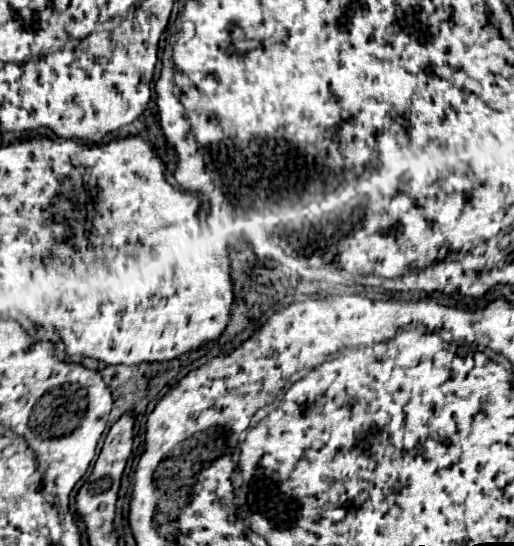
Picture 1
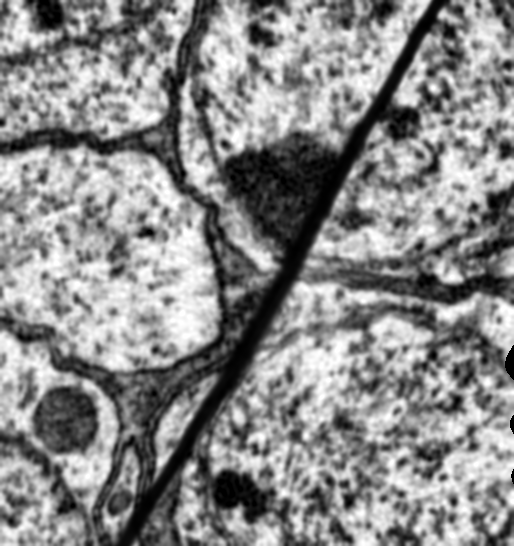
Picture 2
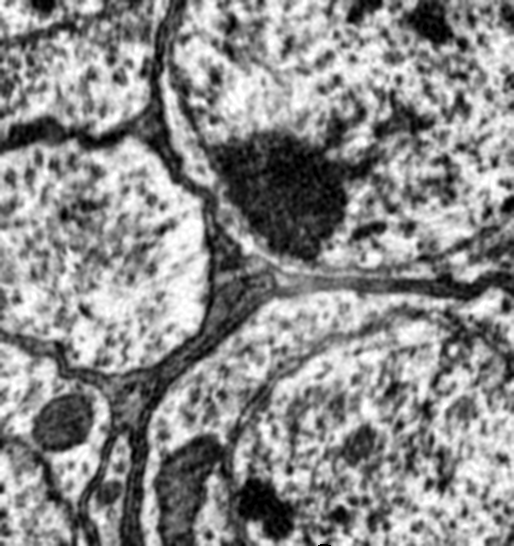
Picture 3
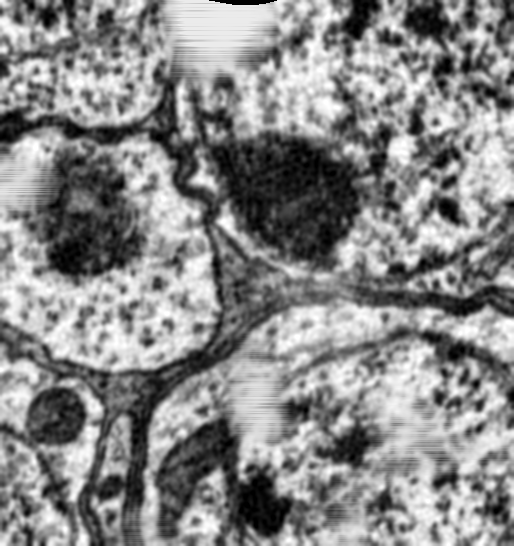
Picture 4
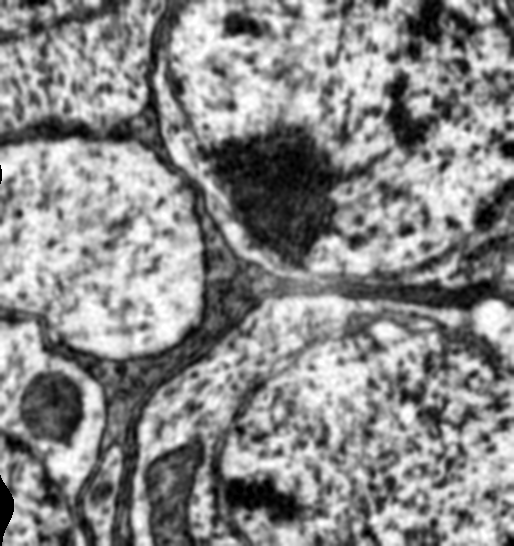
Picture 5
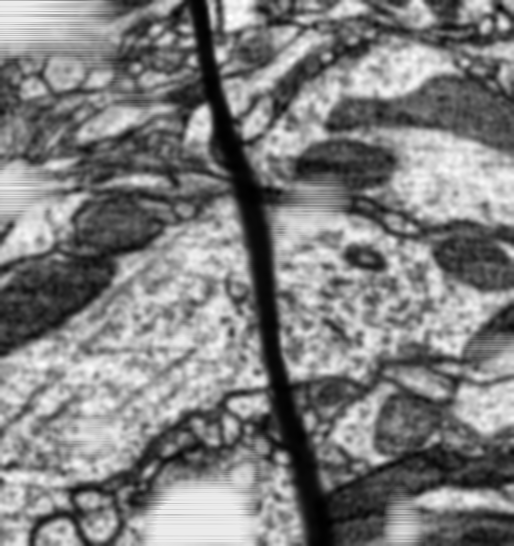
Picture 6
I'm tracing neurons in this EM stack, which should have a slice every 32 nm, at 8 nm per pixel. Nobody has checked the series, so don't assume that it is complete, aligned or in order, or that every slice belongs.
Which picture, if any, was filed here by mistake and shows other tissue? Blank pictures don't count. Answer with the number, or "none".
6

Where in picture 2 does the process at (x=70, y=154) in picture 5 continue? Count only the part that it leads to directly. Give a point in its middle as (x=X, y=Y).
(x=99, y=245)

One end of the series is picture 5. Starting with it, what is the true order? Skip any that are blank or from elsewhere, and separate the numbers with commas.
5, 2, 3, 1, 4

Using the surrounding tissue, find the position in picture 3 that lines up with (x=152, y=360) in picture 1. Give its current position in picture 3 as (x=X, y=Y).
(x=143, y=371)

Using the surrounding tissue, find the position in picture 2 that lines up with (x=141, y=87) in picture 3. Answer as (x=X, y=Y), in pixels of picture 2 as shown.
(x=160, y=99)

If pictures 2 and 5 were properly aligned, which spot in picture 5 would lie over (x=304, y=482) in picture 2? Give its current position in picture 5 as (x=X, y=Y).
(x=337, y=489)

